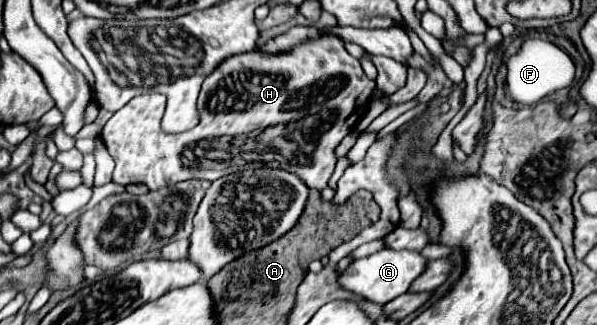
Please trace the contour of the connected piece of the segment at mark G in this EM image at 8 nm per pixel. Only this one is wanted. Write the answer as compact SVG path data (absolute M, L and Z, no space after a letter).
M382 249L374 255L368 255L364 259L352 261L348 269L338 277L340 287L374 301L378 305L384 305L400 295L404 295L410 287L410 283L424 271L426 259L420 257L416 251L392 251L392 249Z

